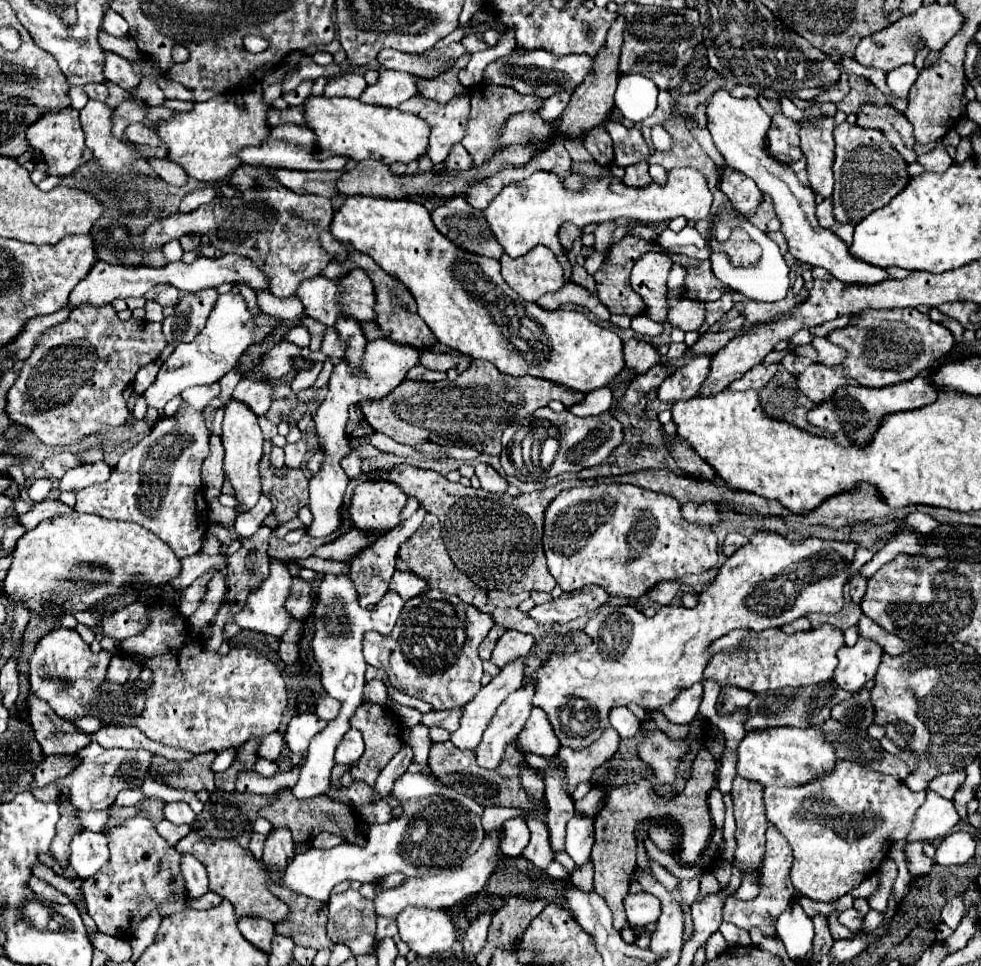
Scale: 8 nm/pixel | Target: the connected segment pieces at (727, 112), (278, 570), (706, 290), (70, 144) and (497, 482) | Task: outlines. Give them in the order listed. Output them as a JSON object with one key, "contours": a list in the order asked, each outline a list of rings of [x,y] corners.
{"contours":[[[[717,90],[707,100],[707,130],[711,132],[717,150],[725,156],[727,166],[753,178],[755,184],[763,192],[771,194],[775,214],[781,222],[781,232],[789,244],[789,254],[801,262],[829,270],[841,282],[877,284],[877,282],[885,280],[887,278],[885,270],[881,270],[877,266],[869,266],[865,262],[855,262],[855,258],[849,254],[845,242],[837,234],[831,234],[831,230],[825,230],[817,222],[815,192],[809,186],[803,186],[799,182],[799,178],[795,176],[791,166],[777,162],[769,154],[769,148],[765,142],[765,134],[769,130],[769,124],[771,124],[771,118],[759,106],[757,100],[733,98],[727,90]]],[[[270,558],[270,565],[269,578],[259,590],[249,594],[245,608],[233,614],[233,622],[239,628],[283,636],[289,624],[289,614],[285,612],[285,596],[289,594],[291,574],[287,566],[275,558]]],[[[682,254],[672,255],[675,262],[685,264],[687,280],[685,280],[685,296],[697,300],[719,300],[727,286],[715,278],[711,270],[711,260],[695,260]]],[[[67,106],[67,110],[57,110],[57,114],[41,116],[35,124],[29,126],[27,138],[29,138],[29,144],[37,152],[43,154],[45,162],[49,164],[49,174],[53,174],[53,176],[69,176],[81,164],[85,164],[93,158],[91,150],[85,146],[85,132],[81,130],[79,112],[71,106]]],[[[477,464],[475,474],[479,476],[481,488],[489,492],[505,492],[507,490],[507,480],[489,464]]]]}

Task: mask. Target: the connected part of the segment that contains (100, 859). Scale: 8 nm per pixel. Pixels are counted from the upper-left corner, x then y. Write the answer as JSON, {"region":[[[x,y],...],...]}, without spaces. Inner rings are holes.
{"region":[[[83,830],[77,838],[71,840],[71,866],[75,868],[81,880],[93,876],[109,860],[107,838],[103,832]]]}

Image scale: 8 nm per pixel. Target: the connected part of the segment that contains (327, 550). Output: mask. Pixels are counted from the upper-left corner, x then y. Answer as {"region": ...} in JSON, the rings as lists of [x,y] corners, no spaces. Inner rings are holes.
{"region":[[[349,530],[347,534],[339,536],[337,540],[325,544],[325,546],[319,546],[313,554],[319,556],[319,558],[325,558],[325,560],[349,560],[351,556],[355,556],[361,546],[365,546],[369,540],[365,540],[361,536],[359,530]]]}

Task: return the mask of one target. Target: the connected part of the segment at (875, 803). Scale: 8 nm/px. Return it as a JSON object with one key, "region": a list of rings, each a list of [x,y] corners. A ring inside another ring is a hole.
{"region":[[[837,760],[837,770],[833,770],[833,774],[825,774],[825,778],[813,778],[813,782],[807,782],[805,786],[765,788],[767,820],[777,826],[777,830],[793,848],[795,860],[791,866],[791,882],[799,892],[813,900],[839,898],[873,874],[885,860],[891,842],[905,840],[913,822],[911,816],[923,804],[923,800],[925,792],[911,792],[897,778],[863,768],[849,760]]]}

